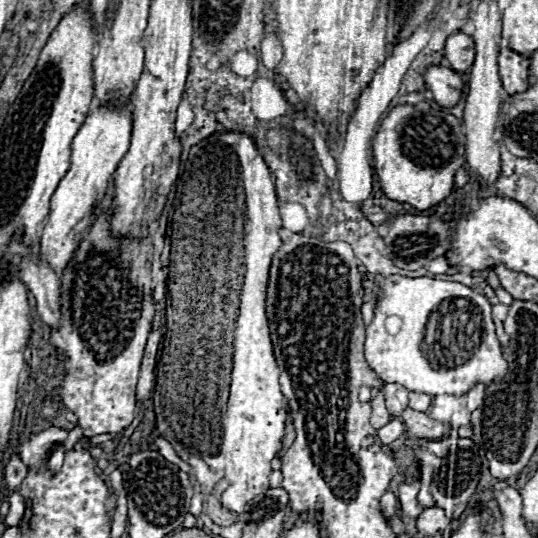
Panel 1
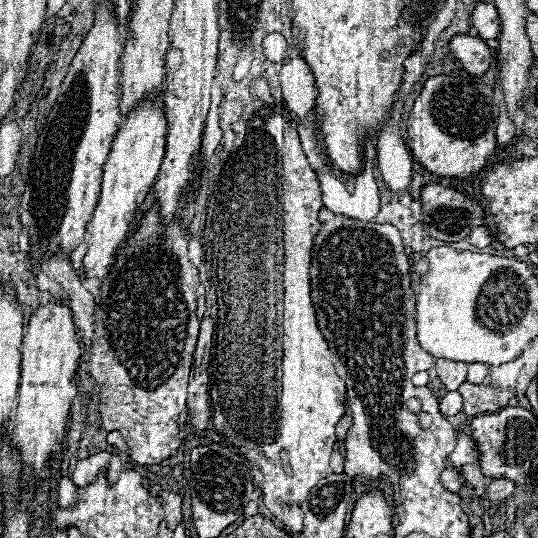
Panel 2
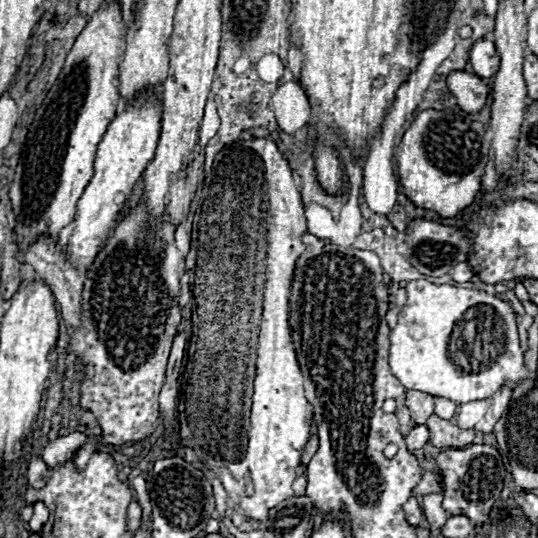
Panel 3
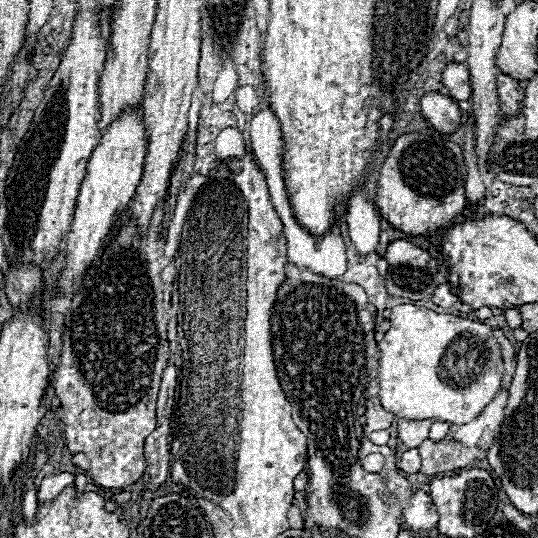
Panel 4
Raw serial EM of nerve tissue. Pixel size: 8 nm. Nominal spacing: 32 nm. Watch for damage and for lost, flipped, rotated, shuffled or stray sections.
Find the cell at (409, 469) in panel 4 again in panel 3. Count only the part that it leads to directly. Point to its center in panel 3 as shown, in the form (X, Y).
(419, 437)

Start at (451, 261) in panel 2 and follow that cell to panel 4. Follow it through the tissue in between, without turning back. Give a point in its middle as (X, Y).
(412, 351)

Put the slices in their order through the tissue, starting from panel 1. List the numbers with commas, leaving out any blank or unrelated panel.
1, 3, 2, 4

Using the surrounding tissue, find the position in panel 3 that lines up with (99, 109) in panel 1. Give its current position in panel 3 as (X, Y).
(124, 115)

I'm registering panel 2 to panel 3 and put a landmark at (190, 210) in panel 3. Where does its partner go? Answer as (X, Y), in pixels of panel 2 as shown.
(200, 223)

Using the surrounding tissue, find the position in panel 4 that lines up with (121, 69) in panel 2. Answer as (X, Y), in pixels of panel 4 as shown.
(99, 91)

